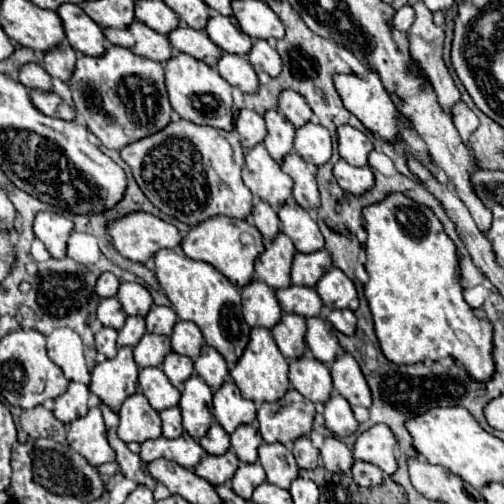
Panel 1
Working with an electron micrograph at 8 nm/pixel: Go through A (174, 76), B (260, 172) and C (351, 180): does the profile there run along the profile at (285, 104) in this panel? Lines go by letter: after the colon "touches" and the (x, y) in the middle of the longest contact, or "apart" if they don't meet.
A: apart
B: apart
C: apart

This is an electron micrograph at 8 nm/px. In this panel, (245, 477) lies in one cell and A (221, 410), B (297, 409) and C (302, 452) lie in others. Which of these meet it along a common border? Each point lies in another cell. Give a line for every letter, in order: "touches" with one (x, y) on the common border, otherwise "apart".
A: apart
B: apart
C: apart

